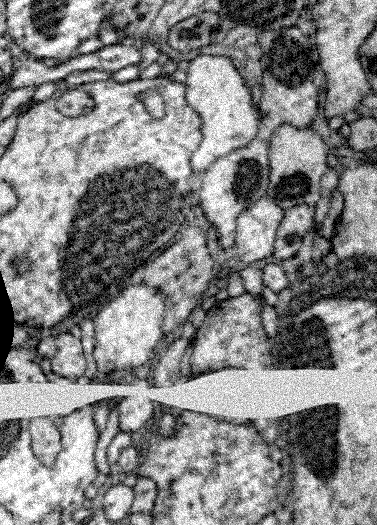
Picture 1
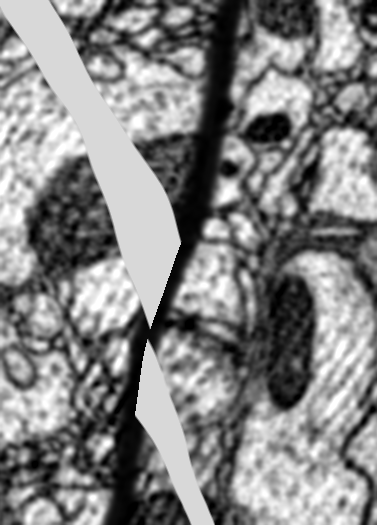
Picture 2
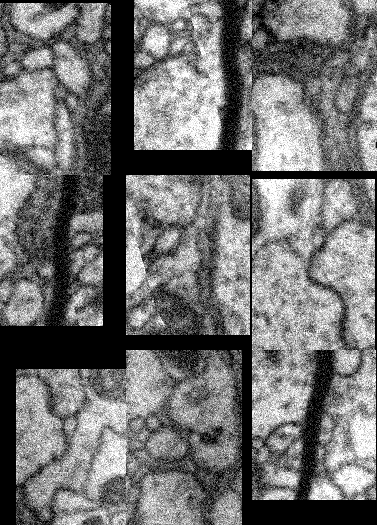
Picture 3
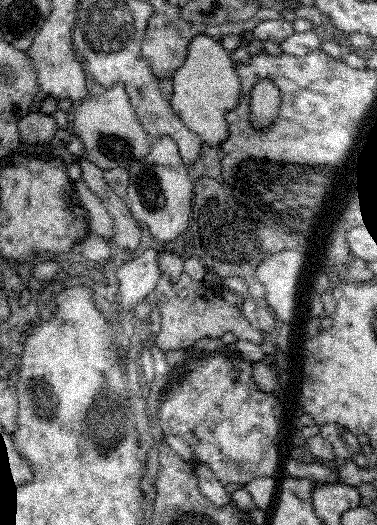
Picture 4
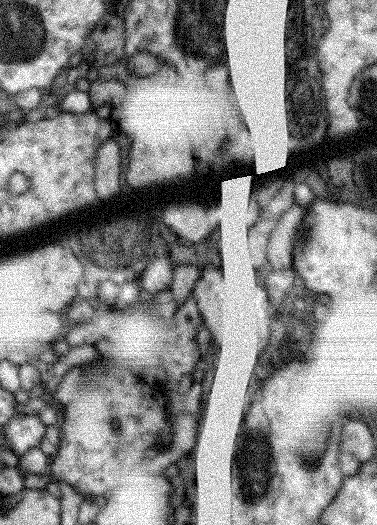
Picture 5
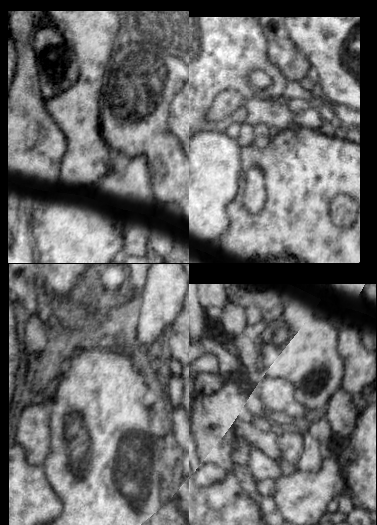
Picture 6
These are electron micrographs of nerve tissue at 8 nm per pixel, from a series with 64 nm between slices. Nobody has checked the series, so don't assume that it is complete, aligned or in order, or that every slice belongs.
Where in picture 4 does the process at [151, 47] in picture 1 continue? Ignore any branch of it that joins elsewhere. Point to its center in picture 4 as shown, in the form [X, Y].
[276, 30]

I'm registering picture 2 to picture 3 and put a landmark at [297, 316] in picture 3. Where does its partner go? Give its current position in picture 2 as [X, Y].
[324, 503]

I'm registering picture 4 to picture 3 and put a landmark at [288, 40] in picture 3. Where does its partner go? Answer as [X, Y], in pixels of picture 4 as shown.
[58, 244]

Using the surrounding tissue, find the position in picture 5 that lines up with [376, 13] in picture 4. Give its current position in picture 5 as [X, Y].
[16, 64]

